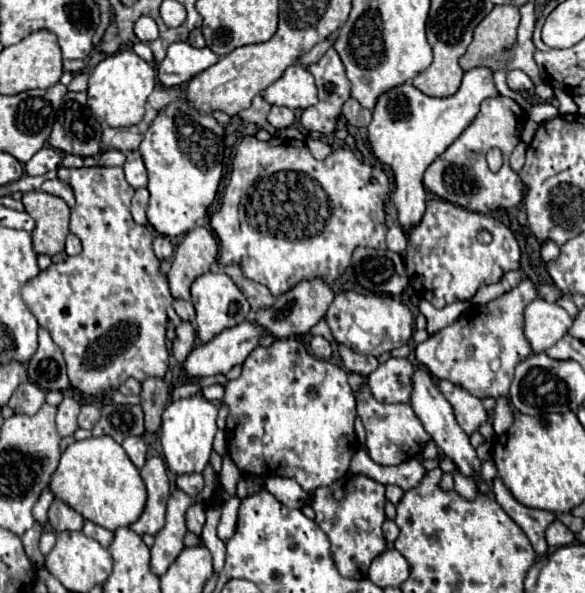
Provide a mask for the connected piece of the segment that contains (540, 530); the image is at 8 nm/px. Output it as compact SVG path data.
M499 477L493 479L493 495L497 503L503 507L503 511L525 531L535 553L545 555L549 547L543 535L545 535L545 529L555 521L555 515L549 511L539 511L539 509L529 509L525 505L519 505L519 501L515 501L511 491L503 485Z

